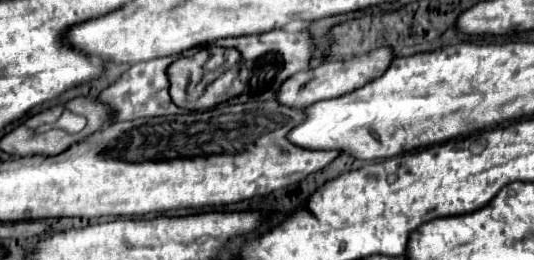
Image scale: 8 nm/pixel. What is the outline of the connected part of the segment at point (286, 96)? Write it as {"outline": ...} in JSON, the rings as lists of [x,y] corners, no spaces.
{"outline":[[[378,48],[374,52],[368,52],[368,54],[362,54],[362,56],[354,56],[352,60],[346,60],[346,62],[338,60],[338,62],[320,64],[316,68],[302,70],[302,72],[290,76],[286,80],[286,84],[280,86],[280,90],[276,94],[276,100],[282,102],[284,106],[294,106],[298,110],[304,110],[304,108],[308,108],[314,102],[342,96],[342,94],[346,94],[350,90],[356,90],[356,88],[364,86],[366,82],[382,76],[386,72],[386,68],[390,66],[390,62],[392,62],[392,50],[390,48]]]}

